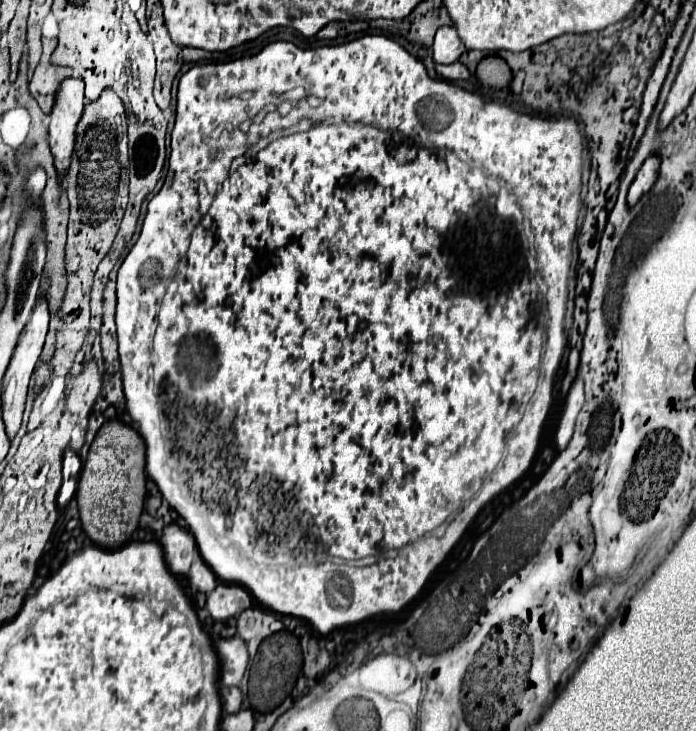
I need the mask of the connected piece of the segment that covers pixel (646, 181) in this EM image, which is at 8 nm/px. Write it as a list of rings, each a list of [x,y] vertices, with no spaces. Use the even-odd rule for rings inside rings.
[[[650,156],[642,164],[642,168],[640,168],[634,184],[630,186],[630,192],[628,192],[628,202],[630,204],[636,204],[640,200],[640,196],[654,186],[654,180],[658,176],[658,164],[660,164],[660,158],[658,156]]]

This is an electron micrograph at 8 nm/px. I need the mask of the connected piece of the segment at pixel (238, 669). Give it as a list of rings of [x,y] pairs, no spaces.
[[[234,636],[230,640],[218,640],[214,648],[220,660],[220,686],[238,686],[248,666],[246,642]]]

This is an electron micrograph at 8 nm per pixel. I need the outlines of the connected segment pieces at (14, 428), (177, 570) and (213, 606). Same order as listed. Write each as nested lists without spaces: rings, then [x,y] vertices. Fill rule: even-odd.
[[[42,296],[38,300],[38,304],[34,306],[34,312],[24,328],[24,334],[20,336],[18,344],[16,344],[16,350],[12,354],[12,360],[10,360],[10,366],[6,370],[6,376],[4,376],[4,382],[2,382],[2,410],[4,410],[4,424],[6,424],[6,434],[8,438],[12,440],[16,436],[16,432],[20,430],[20,424],[22,424],[22,414],[24,414],[24,404],[26,404],[26,392],[28,392],[28,382],[30,382],[30,376],[32,376],[32,370],[36,366],[36,360],[42,352],[42,346],[44,346],[44,338],[46,338],[46,332],[48,332],[48,304],[46,304],[46,298]]]
[[[170,524],[164,528],[162,536],[164,538],[160,538],[160,544],[162,544],[168,570],[172,574],[182,574],[182,576],[188,574],[194,552],[196,552],[196,542],[192,534],[176,524]]]
[[[220,584],[214,592],[210,592],[206,602],[210,616],[218,622],[234,618],[250,606],[252,606],[250,594],[240,586],[228,586],[228,584]]]

